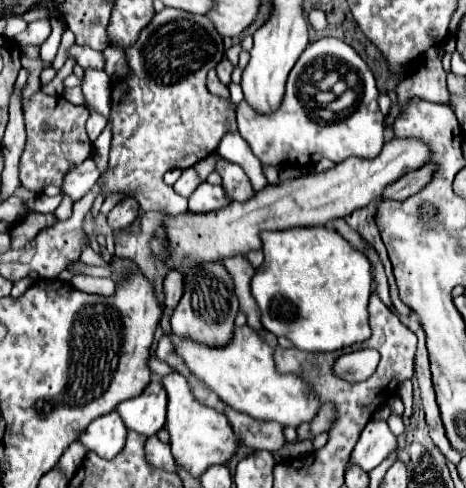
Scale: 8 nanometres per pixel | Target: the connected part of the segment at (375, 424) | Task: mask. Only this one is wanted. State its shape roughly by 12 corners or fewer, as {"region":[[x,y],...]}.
{"region":[[369,421],[349,465],[371,471],[397,447],[385,421]]}

